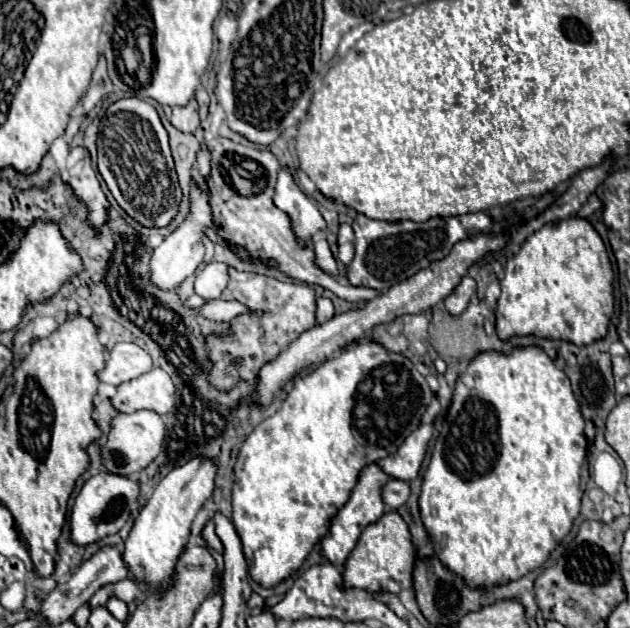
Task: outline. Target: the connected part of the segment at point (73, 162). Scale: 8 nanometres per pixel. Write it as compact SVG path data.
M76 147L70 151L66 159L66 167L62 169L62 181L72 187L76 199L88 209L86 223L100 233L102 227L110 221L110 203L100 189L96 173L92 169L92 159L86 147Z

